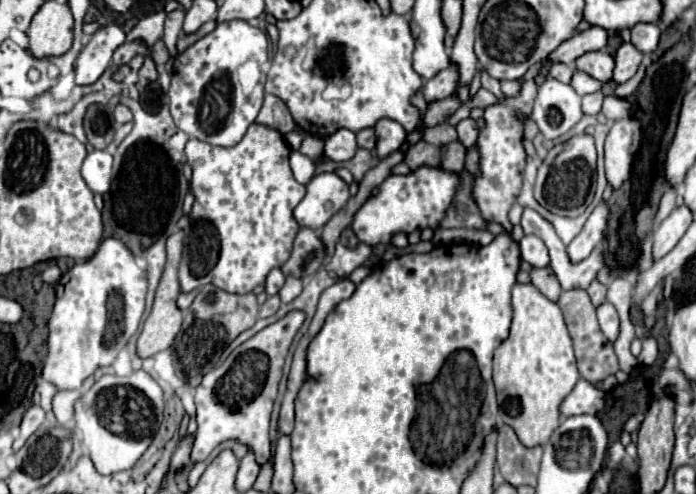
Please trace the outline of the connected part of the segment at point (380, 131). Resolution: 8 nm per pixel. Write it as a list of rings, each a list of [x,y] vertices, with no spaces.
[[[380,119],[374,125],[374,131],[376,131],[376,155],[378,155],[378,159],[386,159],[394,151],[398,151],[406,143],[406,137],[408,137],[404,127],[392,119]]]

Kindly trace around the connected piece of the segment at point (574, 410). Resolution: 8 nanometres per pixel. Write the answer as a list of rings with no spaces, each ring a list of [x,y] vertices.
[[[580,379],[572,393],[562,401],[560,415],[562,419],[572,415],[596,415],[604,407],[604,391],[596,389],[586,379]]]

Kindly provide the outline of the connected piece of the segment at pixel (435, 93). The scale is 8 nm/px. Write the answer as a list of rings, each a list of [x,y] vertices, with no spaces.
[[[452,63],[426,83],[426,87],[424,87],[426,101],[436,101],[436,99],[452,95],[458,87],[458,81],[460,81],[460,73],[458,73],[456,63]]]

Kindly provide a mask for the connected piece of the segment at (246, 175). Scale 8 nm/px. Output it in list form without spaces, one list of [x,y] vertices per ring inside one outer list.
[[[252,123],[244,139],[234,147],[214,147],[200,139],[186,143],[186,157],[192,167],[192,193],[196,197],[190,211],[190,233],[184,243],[182,263],[178,269],[182,293],[190,293],[208,283],[224,289],[226,293],[252,293],[262,285],[272,269],[282,267],[290,253],[292,241],[300,229],[292,211],[302,201],[306,187],[300,185],[290,169],[290,147],[284,135],[268,125]]]

